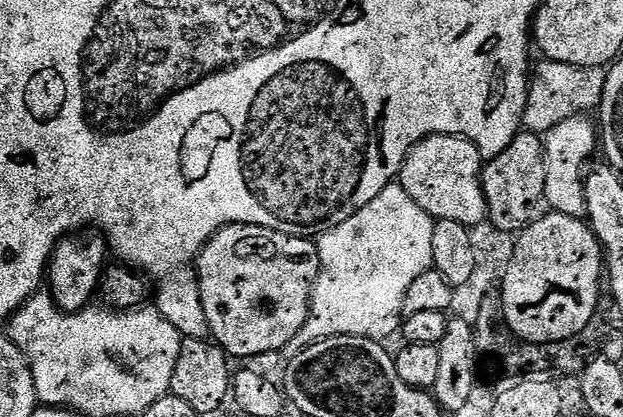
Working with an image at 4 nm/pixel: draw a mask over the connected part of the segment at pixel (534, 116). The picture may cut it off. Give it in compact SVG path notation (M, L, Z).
M540 61L540 66L534 67L527 88L527 103L523 113L523 126L532 134L546 136L557 124L570 118L590 115L598 111L601 96L605 92L607 70L602 66L597 68L577 68L573 64Z

